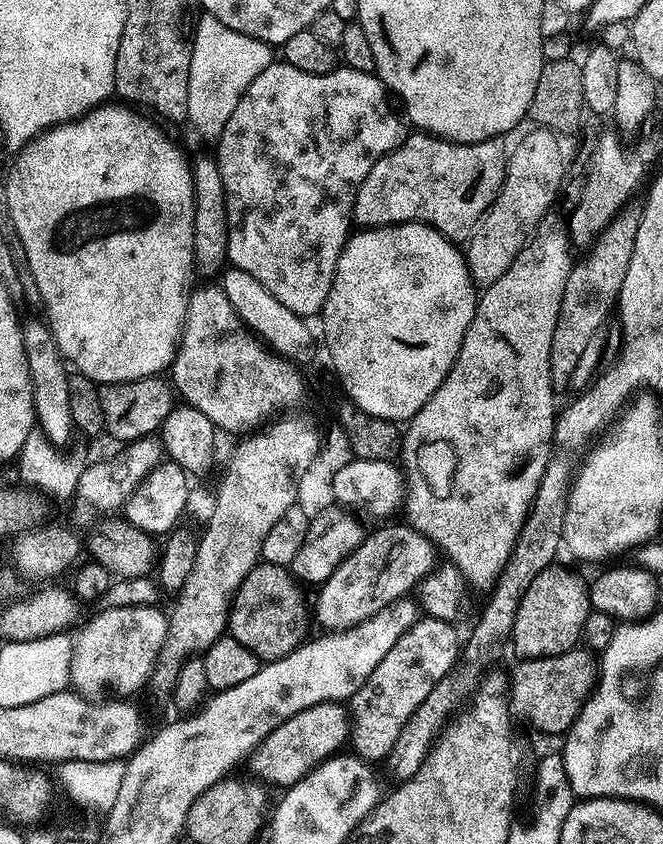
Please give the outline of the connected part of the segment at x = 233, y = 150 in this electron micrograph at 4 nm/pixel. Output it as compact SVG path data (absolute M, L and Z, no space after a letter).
M273 62L262 69L258 78L254 78L254 82L250 82L246 94L242 94L238 106L234 109L234 114L230 114L230 122L226 122L226 130L222 130L222 134L215 141L214 159L222 174L222 190L226 194L227 263L258 279L274 298L296 315L312 318L315 312L316 315L323 313L324 303L330 294L334 270L338 266L338 258L342 254L344 244L348 241L350 229L354 224L352 211L358 190L362 186L362 182L366 182L366 174L370 174L374 162L378 162L378 158L382 158L387 152L398 147L405 138L405 121L397 109L397 113L392 109L392 104L388 99L390 99L390 93L384 87L384 81L373 73L360 73L347 66L337 66L334 71L326 74L306 74L306 70L298 70L298 66Z

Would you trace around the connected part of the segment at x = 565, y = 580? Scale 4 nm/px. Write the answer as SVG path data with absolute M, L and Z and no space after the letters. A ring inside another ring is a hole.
M556 567L540 571L520 599L510 641L517 659L554 657L571 651L579 643L582 624L592 608L590 592L576 575Z

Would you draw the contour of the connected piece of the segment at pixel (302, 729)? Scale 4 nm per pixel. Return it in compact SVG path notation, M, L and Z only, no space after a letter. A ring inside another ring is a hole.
M343 703L319 704L310 706L310 710L302 710L302 714L294 714L294 718L284 720L282 726L270 730L266 738L252 753L251 763L256 763L255 775L265 785L277 784L280 790L294 786L310 770L317 768L323 760L337 755L340 748L350 740L350 712Z

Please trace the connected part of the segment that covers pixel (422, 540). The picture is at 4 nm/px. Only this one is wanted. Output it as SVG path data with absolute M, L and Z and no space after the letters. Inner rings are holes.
M407 523L392 524L389 528L380 528L377 532L369 531L363 542L349 554L343 562L330 574L328 581L319 585L316 596L316 620L322 629L329 633L342 632L346 628L353 628L366 618L378 614L386 606L390 606L395 600L403 600L409 595L408 592L419 586L437 567L438 549L431 544L421 532L415 532Z

